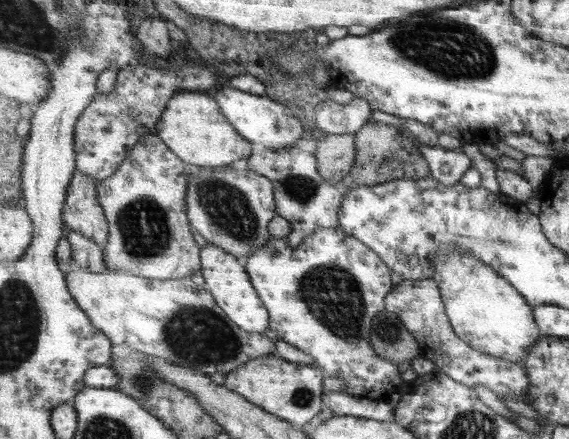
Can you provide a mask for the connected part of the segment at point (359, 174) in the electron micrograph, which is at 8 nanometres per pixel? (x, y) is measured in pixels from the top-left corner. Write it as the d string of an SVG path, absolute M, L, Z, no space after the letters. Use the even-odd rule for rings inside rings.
M370 121L363 129L360 129L356 133L356 161L353 164L353 169L350 171L349 175L353 177L354 183L359 186L376 186L403 178L419 179L431 177L429 163L427 163L425 157L423 157L419 149L415 147L409 136L407 136L407 132L401 132L401 130L397 130L395 126L389 126L389 124Z

